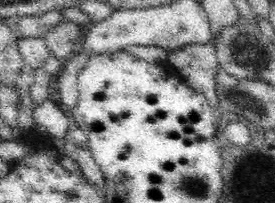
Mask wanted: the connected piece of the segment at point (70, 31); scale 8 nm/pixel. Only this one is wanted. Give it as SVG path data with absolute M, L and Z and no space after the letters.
M65 20L56 26L45 34L43 38L46 41L50 54L63 63L78 51L84 28L73 21L65 22Z

